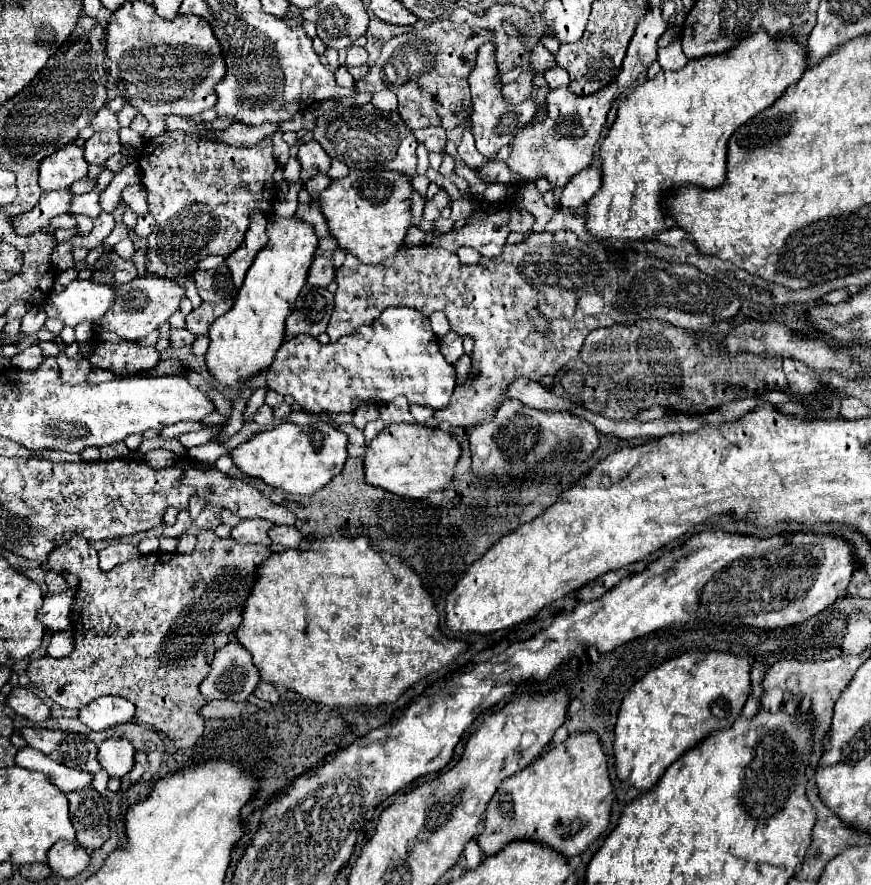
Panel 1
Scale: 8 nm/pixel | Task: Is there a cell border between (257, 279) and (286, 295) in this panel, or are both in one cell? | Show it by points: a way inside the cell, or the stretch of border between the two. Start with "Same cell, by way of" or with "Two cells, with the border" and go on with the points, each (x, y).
Same cell, by way of (285, 293)

